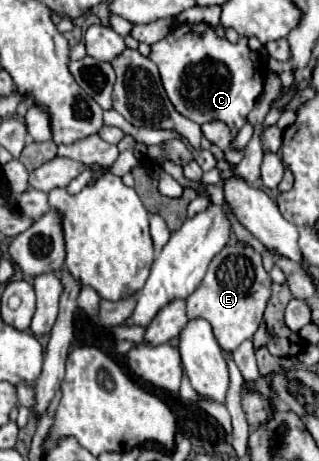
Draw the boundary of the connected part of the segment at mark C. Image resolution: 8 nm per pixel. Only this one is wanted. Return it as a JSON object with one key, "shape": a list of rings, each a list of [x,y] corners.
{"shape":[[[204,21],[176,25],[164,39],[150,45],[150,59],[158,65],[162,85],[176,111],[198,125],[222,121],[240,131],[264,89],[266,63],[258,51],[248,47],[248,37],[240,35],[236,43],[230,43]]]}

